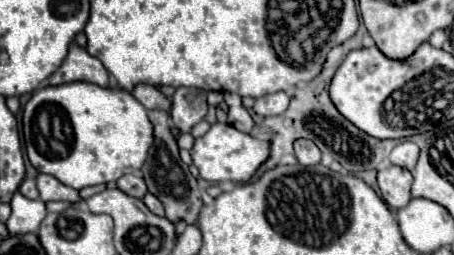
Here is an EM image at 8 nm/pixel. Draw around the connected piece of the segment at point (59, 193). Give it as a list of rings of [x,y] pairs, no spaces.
[[[39,174],[37,176],[37,190],[41,194],[43,202],[49,200],[69,200],[69,202],[79,202],[79,194],[77,190],[61,184],[57,178],[49,176],[49,174]]]

